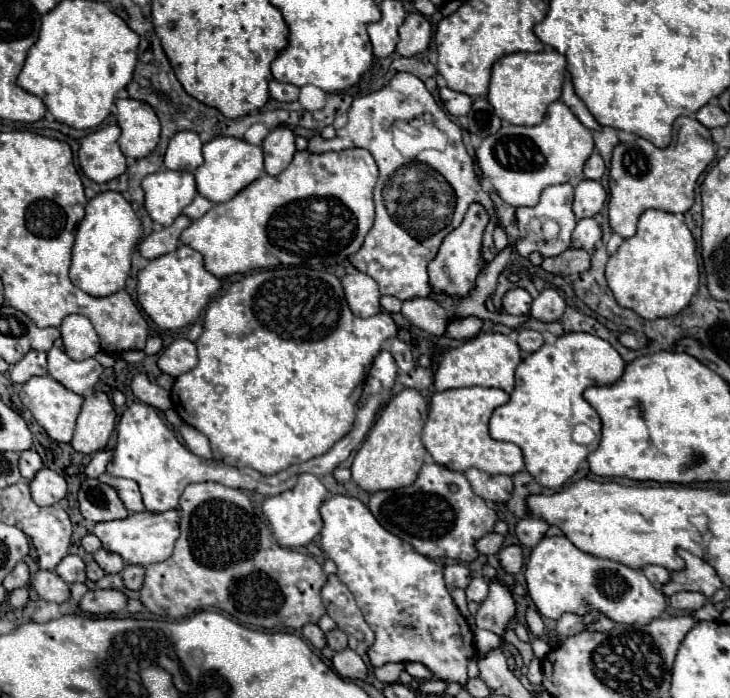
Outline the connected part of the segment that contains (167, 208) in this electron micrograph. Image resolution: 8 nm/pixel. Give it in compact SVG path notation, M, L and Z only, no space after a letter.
M161 169L147 175L141 181L145 191L145 209L149 217L159 225L171 225L181 209L187 207L197 195L195 177L189 171L169 171Z

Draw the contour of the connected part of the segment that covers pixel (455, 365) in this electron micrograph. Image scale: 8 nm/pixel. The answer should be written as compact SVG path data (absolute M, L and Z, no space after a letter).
M479 333L477 337L465 341L463 345L449 349L435 371L435 389L447 391L457 387L495 387L505 393L513 391L513 375L521 363L519 345L503 333Z

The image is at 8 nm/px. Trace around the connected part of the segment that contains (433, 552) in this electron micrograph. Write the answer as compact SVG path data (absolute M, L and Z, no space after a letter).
M437 463L423 465L411 487L373 493L367 507L389 533L411 543L423 557L447 557L465 563L479 557L475 543L493 533L497 521L497 513L473 493L463 473L449 471Z

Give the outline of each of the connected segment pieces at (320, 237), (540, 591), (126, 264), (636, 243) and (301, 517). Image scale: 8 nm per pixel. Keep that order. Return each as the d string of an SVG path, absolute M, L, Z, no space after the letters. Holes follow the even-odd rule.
M345 149L339 153L321 155L299 151L295 153L291 165L277 177L263 173L257 181L241 189L231 201L213 205L201 219L193 221L181 233L181 243L199 251L203 255L205 269L215 277L301 263L309 265L311 269L327 269L343 263L363 245L363 239L373 225L373 187L377 177L377 163L365 149Z
M545 537L533 547L525 565L525 581L527 593L541 617L553 621L563 613L585 615L597 611L615 623L647 625L651 619L661 617L667 607L665 595L655 589L641 571L583 553L567 537Z
M105 191L95 195L87 207L85 217L77 229L69 279L81 291L93 297L107 297L125 287L131 271L131 253L141 237L141 221L133 207L123 199L121 193Z
M647 209L637 223L635 237L621 243L605 269L607 285L621 307L633 309L643 319L673 317L685 309L699 287L695 241L687 225L673 213Z
M301 473L297 479L297 485L277 497L267 497L263 503L263 515L269 519L273 531L281 539L281 545L307 545L313 541L313 537L321 531L323 521L319 515L321 503L327 499L327 489L323 489L323 483L319 477L311 473ZM301 535L301 537L297 537Z

